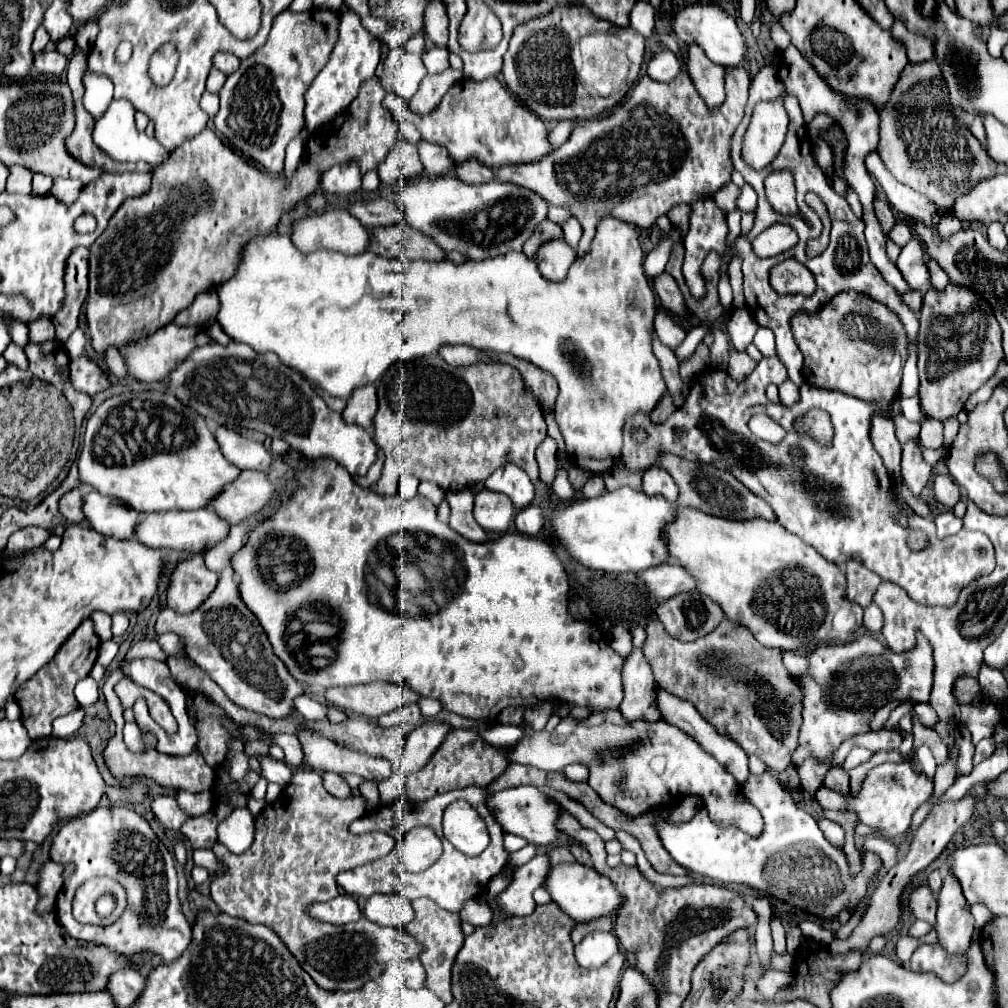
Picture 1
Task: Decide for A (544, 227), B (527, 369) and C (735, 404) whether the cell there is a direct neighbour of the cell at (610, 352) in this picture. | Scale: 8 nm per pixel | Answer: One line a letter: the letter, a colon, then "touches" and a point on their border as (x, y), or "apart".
A: touches (526, 255)
B: touches (537, 367)
C: touches (622, 431)

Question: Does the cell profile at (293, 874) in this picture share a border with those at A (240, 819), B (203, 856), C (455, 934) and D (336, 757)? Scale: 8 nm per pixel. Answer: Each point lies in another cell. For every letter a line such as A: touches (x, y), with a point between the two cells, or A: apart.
A: touches (242, 851)
B: touches (218, 861)
C: touches (415, 939)
D: touches (313, 769)

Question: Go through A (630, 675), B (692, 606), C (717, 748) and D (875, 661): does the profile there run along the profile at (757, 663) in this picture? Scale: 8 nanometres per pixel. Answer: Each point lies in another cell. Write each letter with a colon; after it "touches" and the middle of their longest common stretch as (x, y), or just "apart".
A: touches (650, 667)
B: touches (680, 639)
C: touches (703, 718)
D: touches (802, 719)

